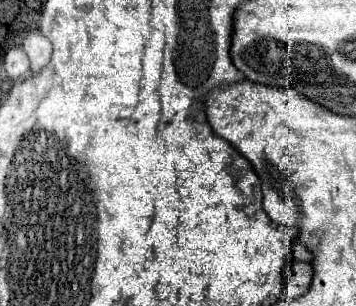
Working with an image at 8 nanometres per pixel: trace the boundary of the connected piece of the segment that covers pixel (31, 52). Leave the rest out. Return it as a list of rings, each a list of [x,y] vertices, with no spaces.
[[[32,31],[26,35],[26,39],[22,41],[22,49],[30,57],[32,73],[36,73],[40,67],[44,67],[52,55],[52,43],[48,43],[48,39],[44,35],[40,35],[38,31]]]

